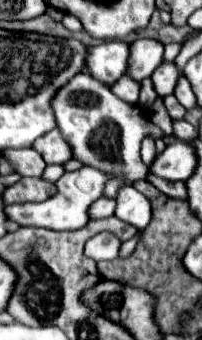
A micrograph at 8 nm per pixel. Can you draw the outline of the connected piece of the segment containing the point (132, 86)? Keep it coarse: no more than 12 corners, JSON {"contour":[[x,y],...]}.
{"contour":[[130,76],[116,80],[110,90],[128,104],[138,102],[140,84]]}

